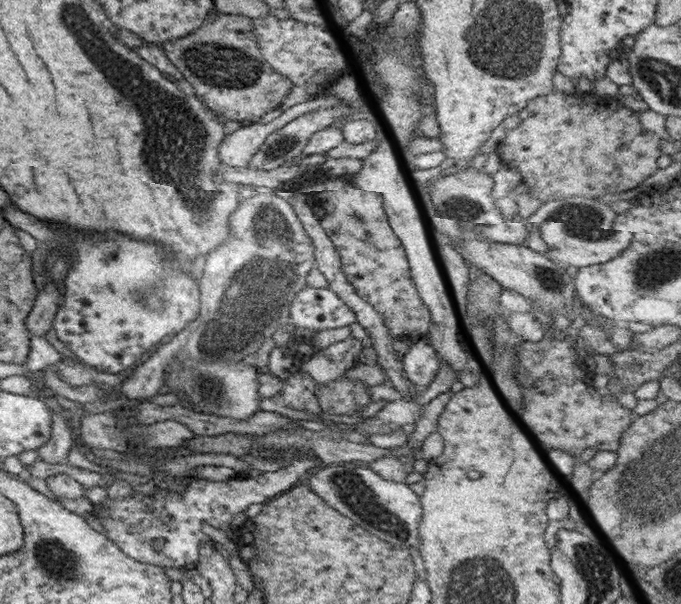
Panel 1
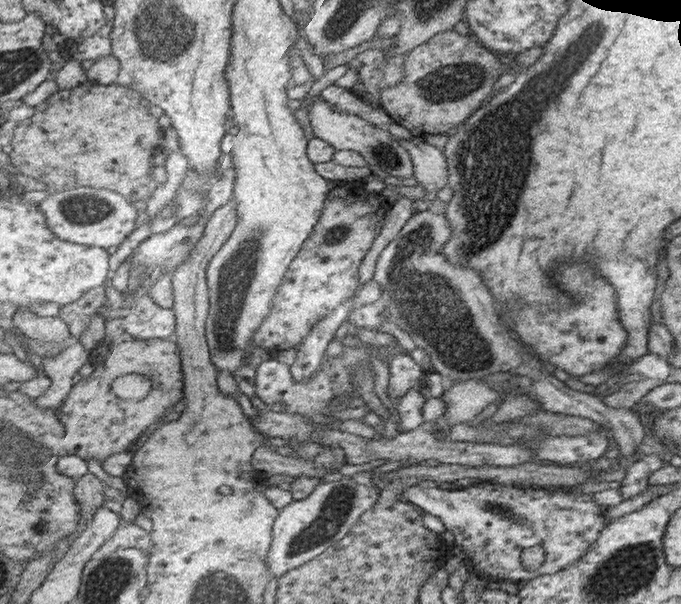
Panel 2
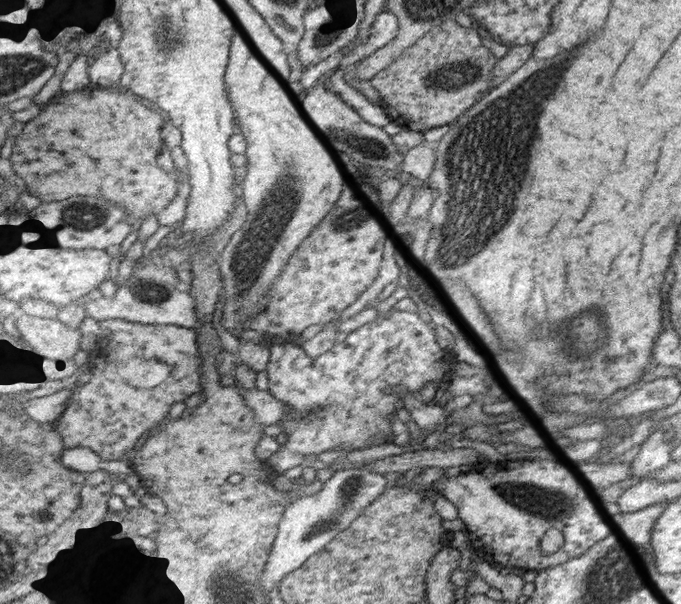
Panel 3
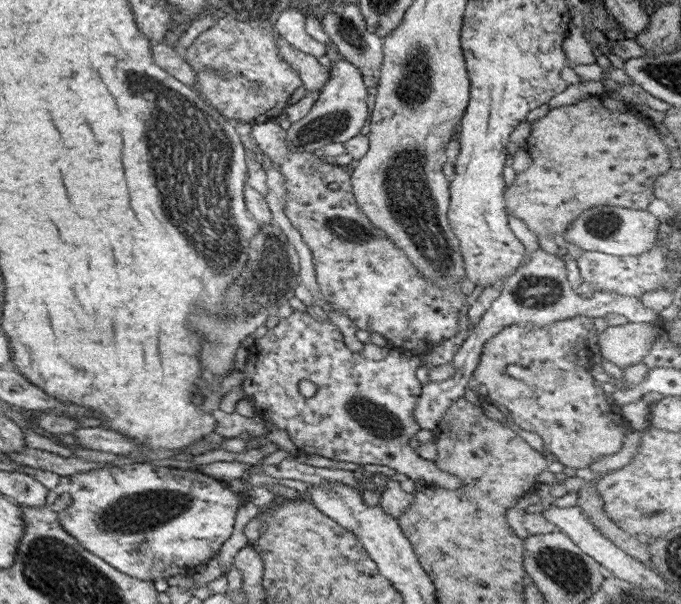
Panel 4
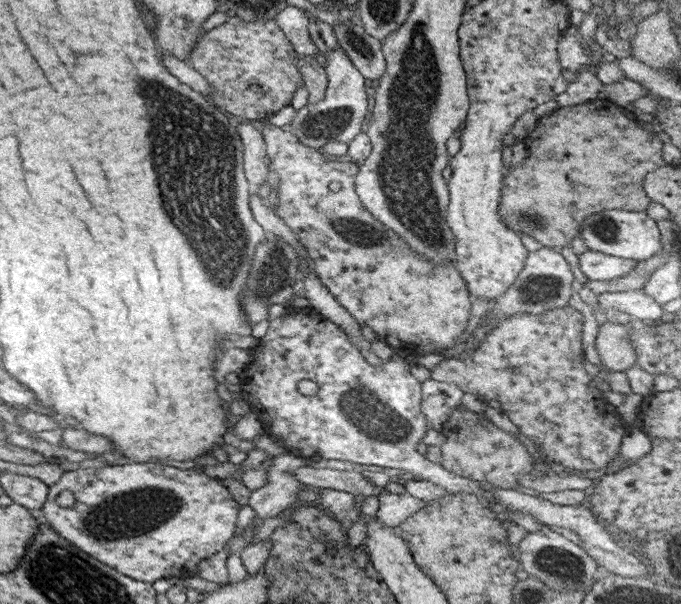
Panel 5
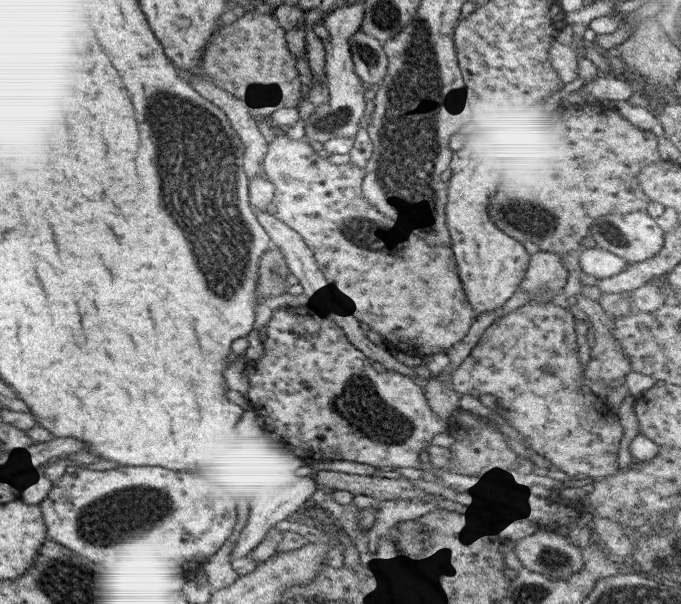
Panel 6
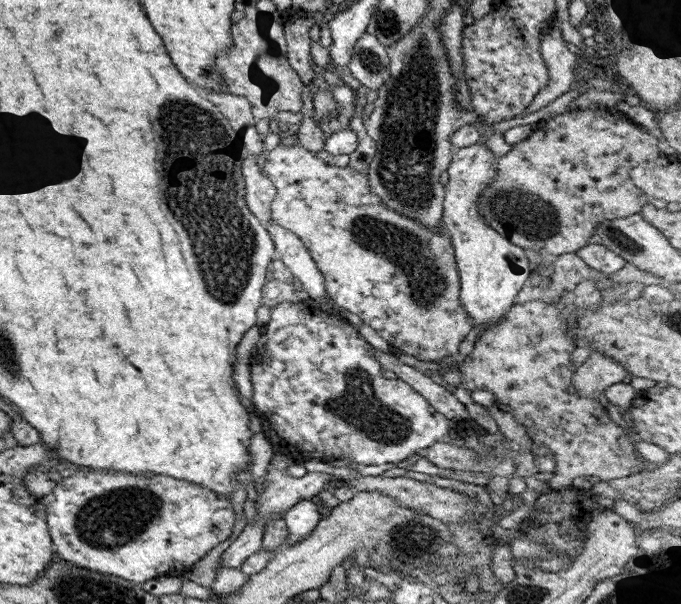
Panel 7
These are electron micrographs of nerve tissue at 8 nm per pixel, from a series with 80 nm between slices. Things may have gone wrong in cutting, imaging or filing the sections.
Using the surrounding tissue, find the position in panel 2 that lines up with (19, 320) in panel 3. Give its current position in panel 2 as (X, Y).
(20, 315)

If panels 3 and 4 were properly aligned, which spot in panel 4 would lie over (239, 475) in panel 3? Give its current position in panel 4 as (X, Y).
(445, 478)

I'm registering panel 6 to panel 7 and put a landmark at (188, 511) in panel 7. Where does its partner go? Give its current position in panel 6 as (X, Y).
(188, 511)

